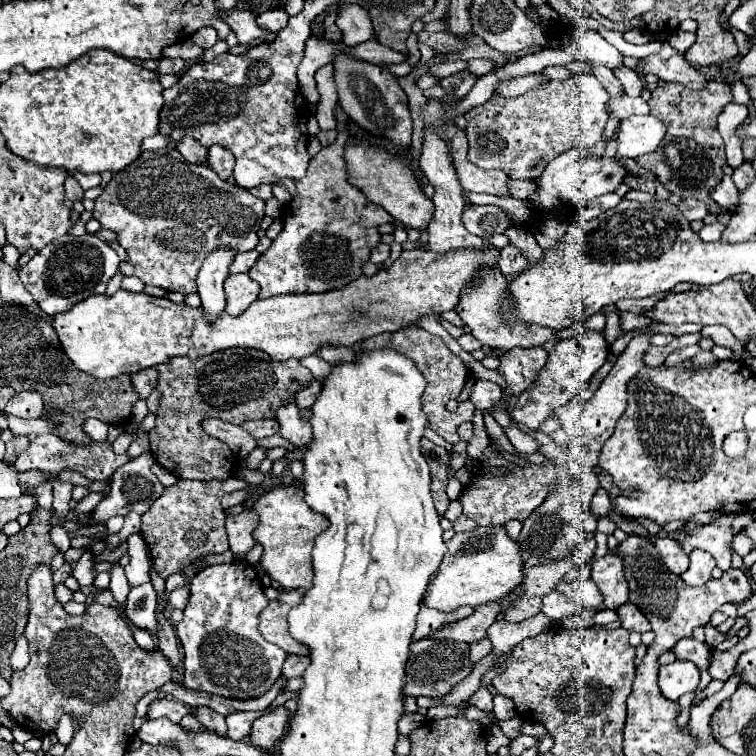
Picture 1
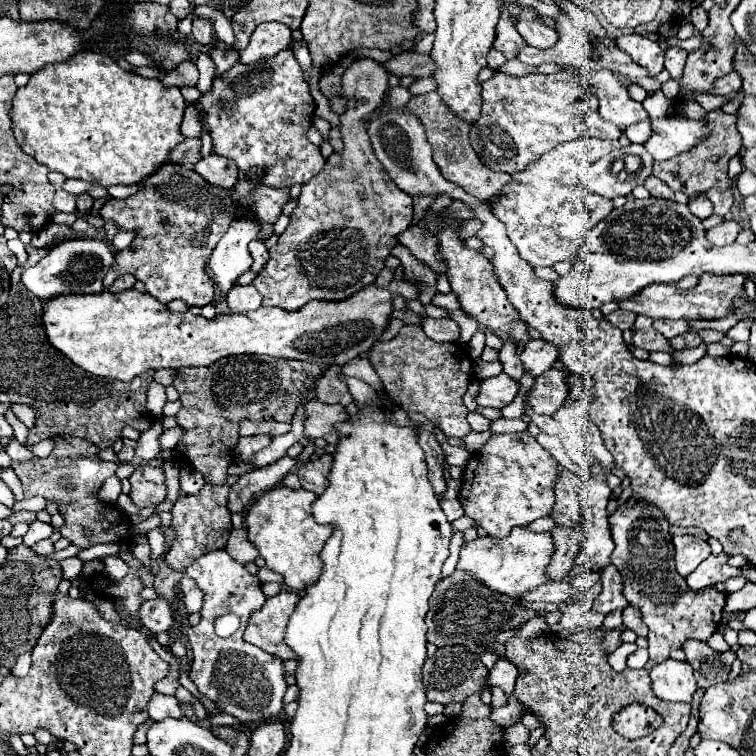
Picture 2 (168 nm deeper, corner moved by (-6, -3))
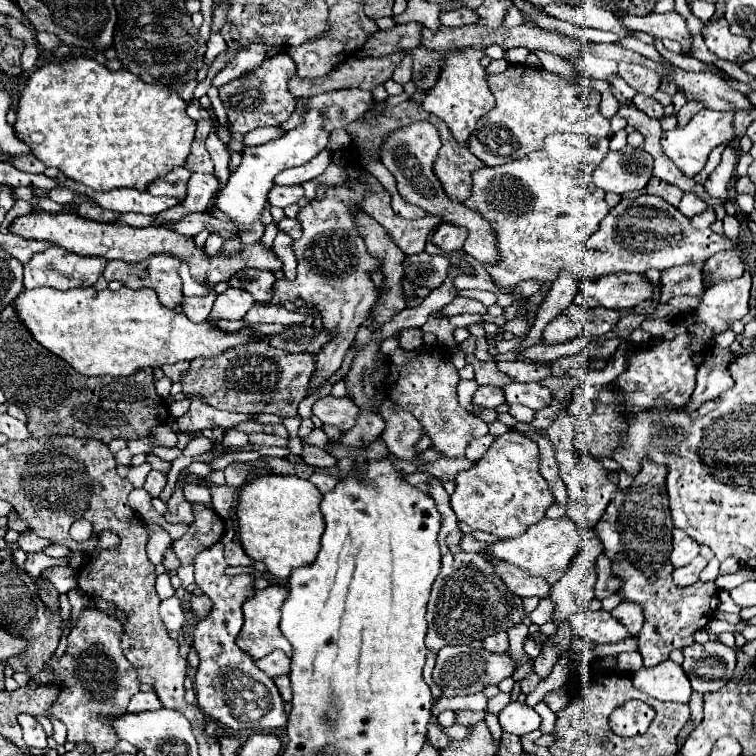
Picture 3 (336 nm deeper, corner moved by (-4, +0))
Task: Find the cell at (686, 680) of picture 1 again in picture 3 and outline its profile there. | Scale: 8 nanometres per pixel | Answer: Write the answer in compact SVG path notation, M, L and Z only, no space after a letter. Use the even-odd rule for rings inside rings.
M662 661L654 667L642 667L638 673L632 675L634 687L652 695L658 701L676 701L688 703L690 701L690 685L684 669L674 661Z

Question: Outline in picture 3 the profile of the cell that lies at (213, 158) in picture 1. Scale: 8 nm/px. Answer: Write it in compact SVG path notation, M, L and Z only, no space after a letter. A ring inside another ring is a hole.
M192 173L190 181L188 181L188 195L184 199L184 203L162 211L156 219L156 223L166 223L166 221L178 221L188 213L196 213L196 211L206 211L210 199L214 197L214 193L218 191L220 181L214 173Z

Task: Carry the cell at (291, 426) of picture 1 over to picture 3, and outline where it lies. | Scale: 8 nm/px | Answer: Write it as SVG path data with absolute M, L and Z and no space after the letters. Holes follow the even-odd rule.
M324 397L312 405L312 415L316 415L324 425L334 425L342 433L356 425L358 405L350 397Z

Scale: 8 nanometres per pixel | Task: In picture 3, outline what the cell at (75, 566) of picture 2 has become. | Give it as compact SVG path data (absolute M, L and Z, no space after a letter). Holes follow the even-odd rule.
M43 551L37 553L28 553L24 564L24 570L32 579L37 579L40 574L51 566L69 566L67 557L53 558L45 555Z

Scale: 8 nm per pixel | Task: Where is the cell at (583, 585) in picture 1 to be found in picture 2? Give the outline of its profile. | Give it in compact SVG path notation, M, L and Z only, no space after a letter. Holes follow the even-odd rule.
M546 582L538 588L532 588L530 592L522 594L520 600L526 600L526 602L554 602L554 604L560 604L560 602L566 602L568 596L574 596L574 588L566 582Z

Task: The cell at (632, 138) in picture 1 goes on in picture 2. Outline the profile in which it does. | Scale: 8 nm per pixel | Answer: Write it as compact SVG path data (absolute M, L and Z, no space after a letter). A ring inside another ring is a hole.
M668 116L652 120L654 134L644 144L654 160L670 160L682 152L690 152L698 144L710 138L710 128L704 120L686 120L680 116Z

